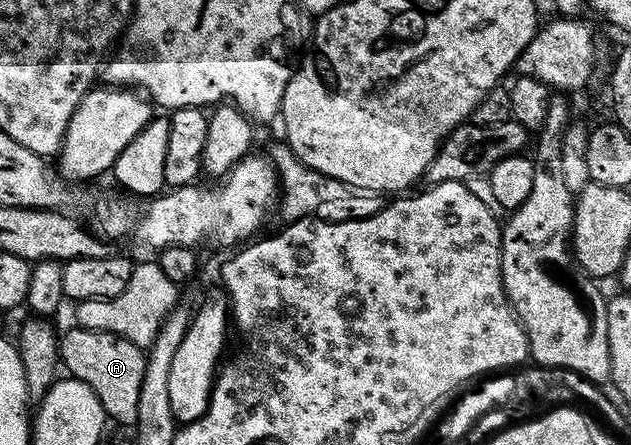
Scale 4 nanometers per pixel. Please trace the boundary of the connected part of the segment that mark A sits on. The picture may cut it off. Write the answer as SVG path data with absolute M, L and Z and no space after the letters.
M71 327L66 334L61 334L58 356L69 376L92 387L111 422L119 421L126 427L133 427L138 418L136 407L140 404L140 383L144 383L146 366L146 353L139 345L104 331Z

